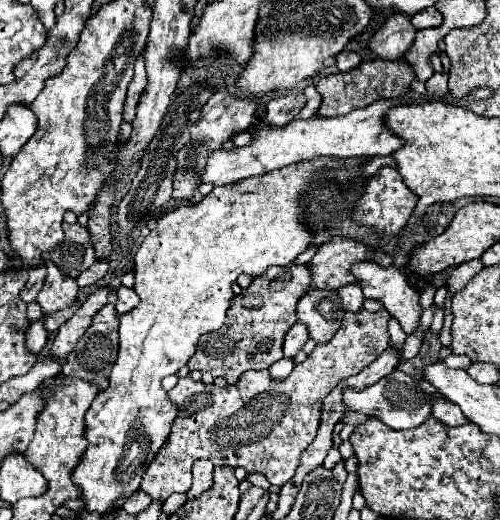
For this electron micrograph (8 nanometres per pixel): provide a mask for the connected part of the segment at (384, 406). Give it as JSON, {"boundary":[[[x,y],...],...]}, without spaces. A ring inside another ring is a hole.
{"boundary":[[[394,369],[388,377],[382,377],[378,383],[370,385],[368,389],[352,389],[352,387],[344,387],[342,389],[342,401],[346,405],[346,409],[352,409],[352,411],[360,411],[364,415],[374,415],[378,417],[380,421],[384,421],[388,427],[392,429],[412,429],[416,425],[420,425],[426,417],[430,417],[430,395],[424,393],[416,381]]]}

